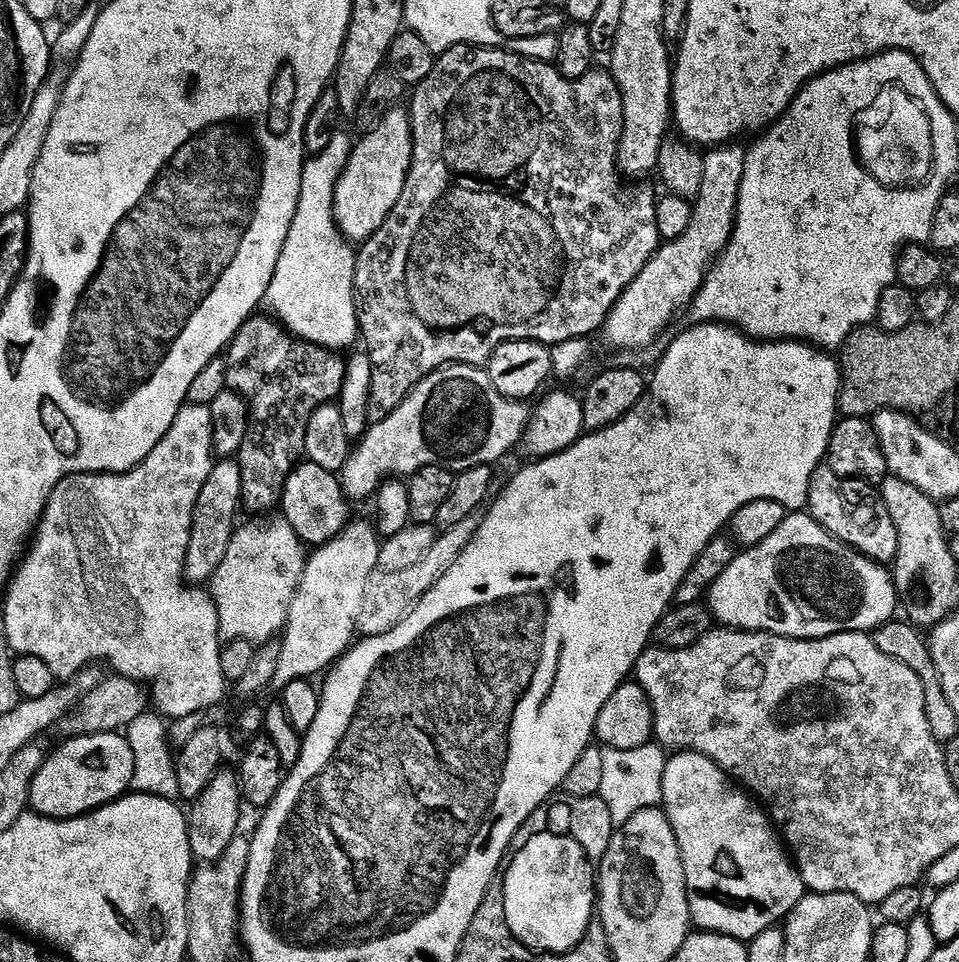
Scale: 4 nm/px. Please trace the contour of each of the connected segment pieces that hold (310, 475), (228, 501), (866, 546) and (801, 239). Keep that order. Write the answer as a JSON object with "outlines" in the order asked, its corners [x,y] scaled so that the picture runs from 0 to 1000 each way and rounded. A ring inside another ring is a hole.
{"outlines":[[[[321,479],[314,482],[311,486],[306,485],[296,498],[292,532],[302,543],[315,565],[331,570],[356,556],[365,541],[365,526],[353,498],[347,492]]],[[[226,477],[222,481],[219,497],[211,505],[211,514],[206,514],[206,522],[202,526],[198,568],[194,572],[194,584],[192,585],[192,601],[197,608],[216,608],[221,598],[227,593],[248,545],[246,530],[251,529],[252,526],[252,509],[252,493],[247,479]]],[[[868,497],[868,498],[864,498],[864,500],[865,500],[864,503],[854,503],[854,501],[848,501],[848,502],[844,503],[844,505],[843,505],[844,521],[850,522],[850,520],[856,520],[857,523],[862,524],[863,537],[861,537],[861,538],[858,537],[858,541],[857,541],[859,548],[863,550],[864,554],[867,554],[867,556],[869,558],[871,558],[871,560],[873,562],[875,562],[875,564],[877,567],[883,568],[885,571],[892,572],[894,575],[896,575],[896,577],[898,579],[904,580],[919,588],[929,587],[931,585],[931,583],[933,583],[933,581],[934,581],[934,573],[936,572],[936,555],[934,554],[934,548],[932,547],[932,543],[930,542],[930,540],[928,538],[928,534],[926,533],[925,524],[923,524],[921,520],[914,518],[912,515],[899,514],[898,508],[893,508],[896,506],[885,505],[883,502],[877,501],[875,498]],[[898,514],[899,514],[899,524],[897,524],[897,528],[895,528],[895,532],[888,532],[888,528],[886,528],[886,526],[884,526],[884,524],[891,524],[891,522],[895,522],[895,518],[897,517]]],[[[924,53],[906,58],[904,62],[892,62],[889,67],[879,67],[877,71],[859,75],[850,83],[842,84],[829,97],[831,100],[825,101],[818,120],[800,134],[802,137],[784,155],[779,155],[776,184],[772,191],[772,204],[769,206],[766,236],[763,239],[762,249],[750,269],[746,271],[745,278],[737,284],[733,299],[729,302],[728,312],[734,315],[734,321],[731,322],[729,330],[731,334],[758,335],[760,338],[770,339],[771,344],[792,356],[842,356],[855,364],[869,364],[868,362],[872,364],[877,361],[888,345],[900,342],[913,333],[917,311],[920,310],[921,302],[931,296],[926,292],[926,279],[934,279],[936,269],[930,264],[930,245],[922,245],[922,241],[930,241],[930,229],[926,229],[926,225],[930,225],[930,216],[926,216],[926,212],[922,212],[922,201],[928,193],[911,191],[909,189],[911,185],[901,183],[899,177],[897,177],[897,181],[895,181],[895,177],[888,179],[888,160],[891,160],[888,152],[904,153],[931,150],[932,152],[941,152],[943,155],[958,155],[960,153],[959,140],[970,138],[972,127],[967,116],[953,112],[953,108],[943,100],[943,96],[938,91],[941,87],[936,85],[936,73],[941,73],[941,69],[949,69],[954,63],[955,61],[947,54]],[[933,125],[947,125],[947,127],[953,127],[953,131],[943,131],[943,135],[938,135],[941,131],[933,131]]]]}

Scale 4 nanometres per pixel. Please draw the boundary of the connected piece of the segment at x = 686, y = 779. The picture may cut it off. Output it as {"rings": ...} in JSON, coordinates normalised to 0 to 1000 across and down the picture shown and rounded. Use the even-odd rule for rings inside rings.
{"rings":[[[706,781],[698,785],[692,796],[688,830],[711,888],[717,941],[727,966],[783,979],[799,966],[810,964],[840,930],[838,915],[798,841],[789,838],[785,828],[769,818],[764,808],[740,788],[727,782]]]}

